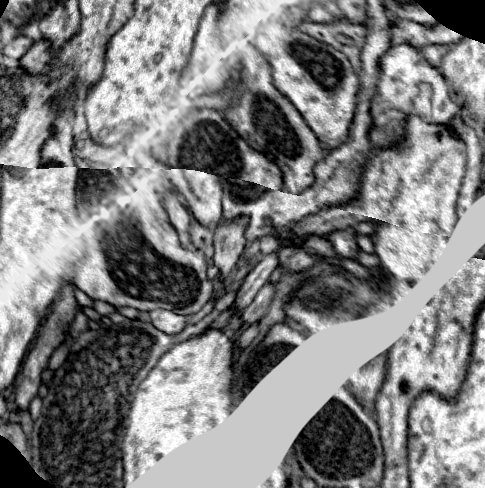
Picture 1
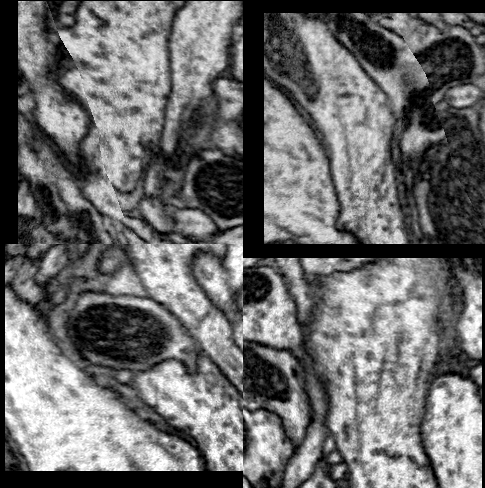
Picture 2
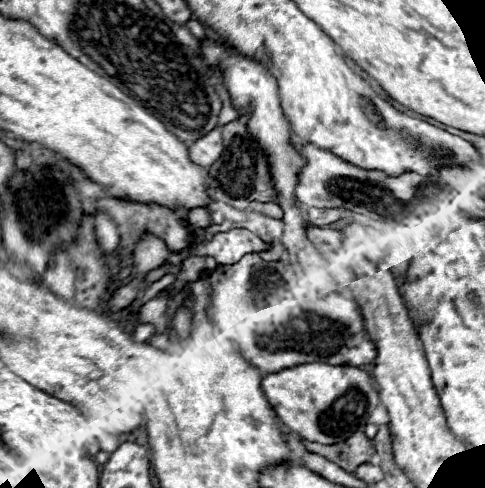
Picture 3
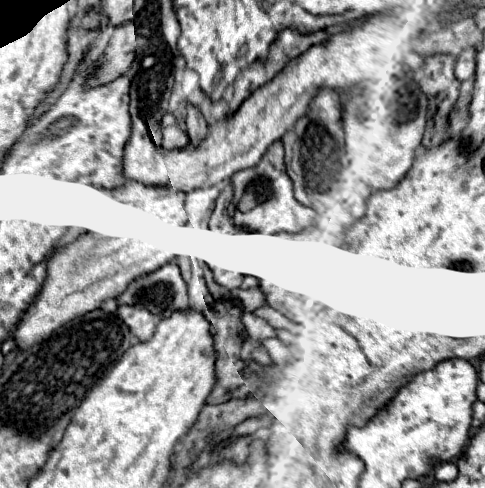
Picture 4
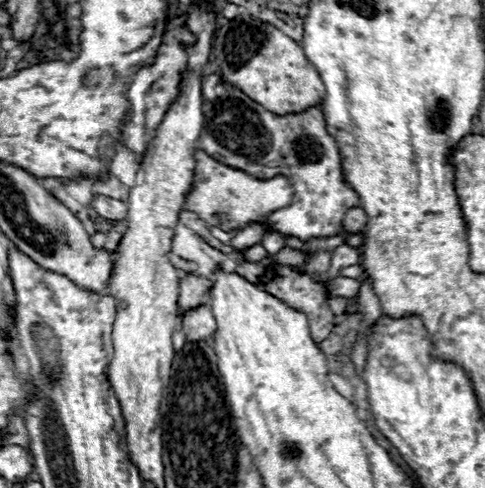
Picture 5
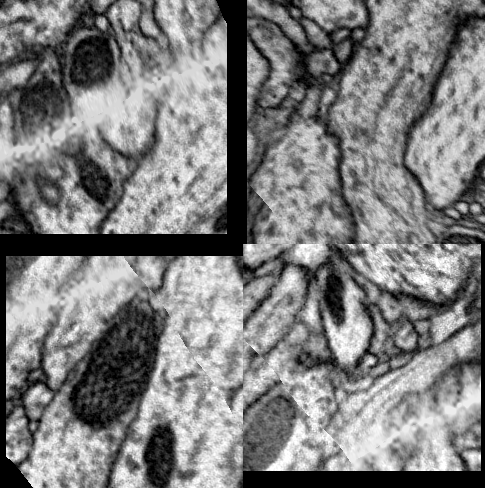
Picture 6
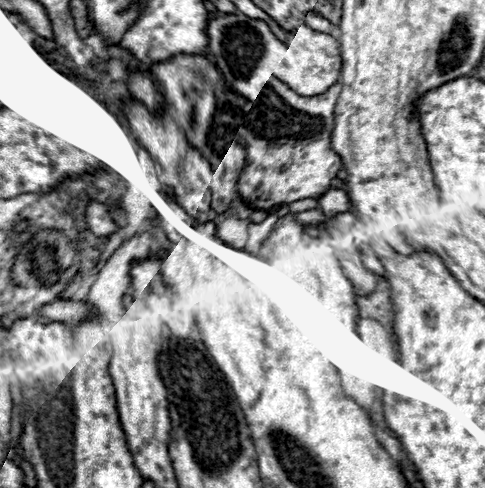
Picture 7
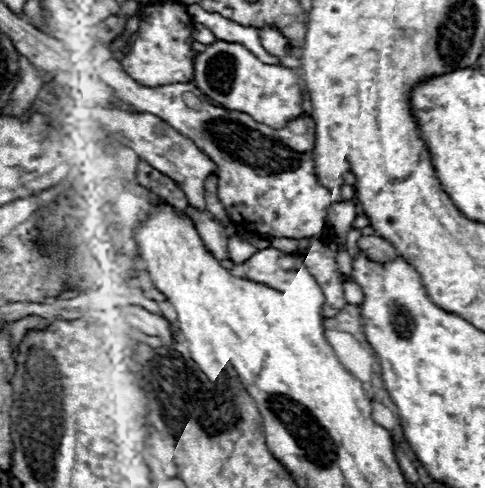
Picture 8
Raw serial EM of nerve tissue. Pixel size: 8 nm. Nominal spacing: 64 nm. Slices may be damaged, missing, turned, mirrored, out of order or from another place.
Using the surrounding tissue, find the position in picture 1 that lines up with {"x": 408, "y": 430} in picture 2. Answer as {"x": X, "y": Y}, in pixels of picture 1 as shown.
{"x": 473, "y": 305}

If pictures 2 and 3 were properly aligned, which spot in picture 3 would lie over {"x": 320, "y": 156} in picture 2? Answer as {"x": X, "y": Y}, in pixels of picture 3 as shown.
{"x": 337, "y": 42}

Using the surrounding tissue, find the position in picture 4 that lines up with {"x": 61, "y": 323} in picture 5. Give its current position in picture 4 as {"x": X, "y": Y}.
{"x": 81, "y": 137}

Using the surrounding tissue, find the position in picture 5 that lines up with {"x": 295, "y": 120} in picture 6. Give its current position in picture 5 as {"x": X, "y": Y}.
{"x": 359, "y": 328}

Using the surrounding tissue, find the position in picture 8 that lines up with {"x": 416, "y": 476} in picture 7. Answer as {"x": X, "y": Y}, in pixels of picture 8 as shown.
{"x": 417, "y": 460}

